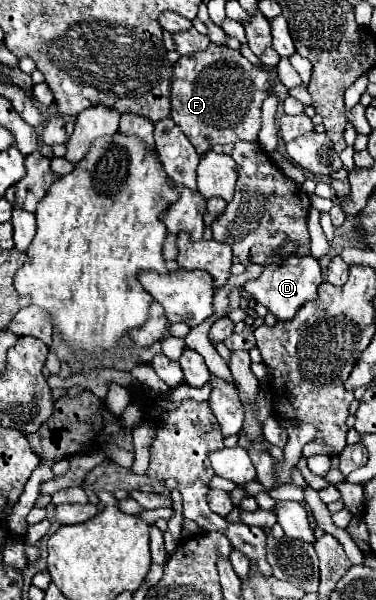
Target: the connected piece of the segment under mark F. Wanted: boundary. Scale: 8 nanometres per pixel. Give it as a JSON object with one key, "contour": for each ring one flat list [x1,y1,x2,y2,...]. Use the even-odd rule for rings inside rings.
{"contour":[[210,42,206,50,182,56,172,66,170,118,182,128,196,152,202,156,214,144,234,144,240,140,256,142,260,132,260,112,266,96,274,92,284,100,288,90,262,66,250,64,240,50]]}

